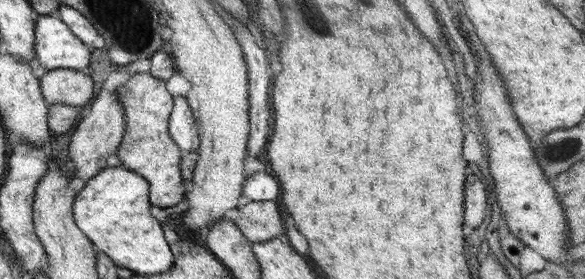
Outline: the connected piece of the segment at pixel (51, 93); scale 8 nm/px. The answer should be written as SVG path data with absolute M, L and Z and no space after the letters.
M47 70L39 77L39 83L48 105L82 107L91 101L95 93L95 83L87 71Z

